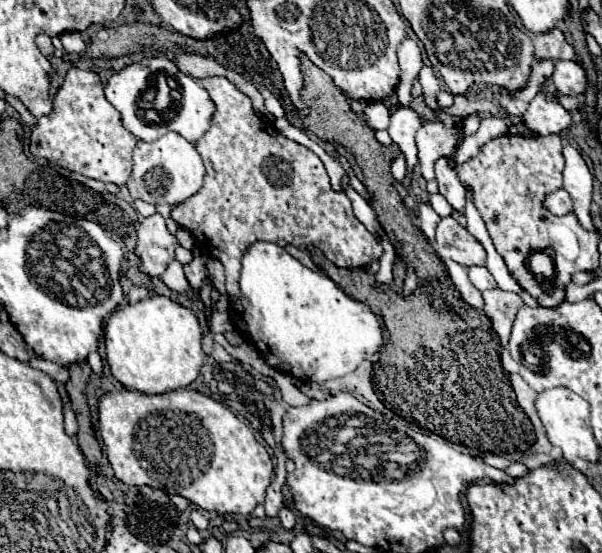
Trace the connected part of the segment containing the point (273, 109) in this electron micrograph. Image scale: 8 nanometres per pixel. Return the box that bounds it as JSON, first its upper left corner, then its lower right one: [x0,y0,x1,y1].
[264,93,286,117]

